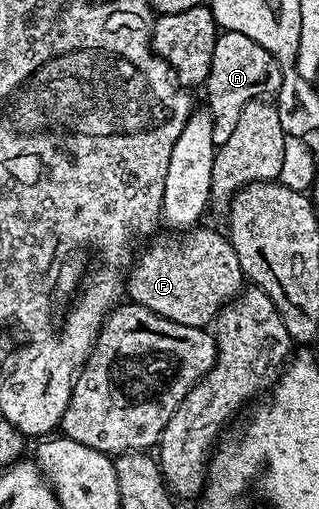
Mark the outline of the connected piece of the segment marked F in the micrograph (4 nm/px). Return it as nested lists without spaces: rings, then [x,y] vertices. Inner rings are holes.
[[[195,227],[189,234],[151,239],[147,243],[151,244],[137,253],[128,269],[125,295],[133,303],[172,322],[180,322],[180,326],[206,328],[213,325],[219,312],[243,291],[244,277],[240,258],[236,258],[236,250],[232,250],[229,239],[223,233],[221,236],[202,227]]]

